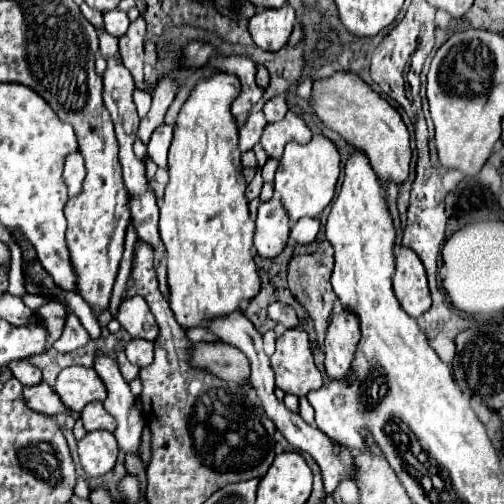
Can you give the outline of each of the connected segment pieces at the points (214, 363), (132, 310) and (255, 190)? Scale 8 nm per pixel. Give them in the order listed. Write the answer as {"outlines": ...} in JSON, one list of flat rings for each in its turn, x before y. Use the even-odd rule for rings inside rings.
{"outlines":[[[224,342,194,344,192,364,196,368,206,368,208,372,214,372,214,376,238,386,250,378,250,360,238,348]],[[140,296,122,300,120,312,118,312,118,322,134,338,156,340,158,324,156,324,154,316,150,314,150,308,146,308,146,300,142,300]],[[256,170,254,180,252,180,252,182,248,184,248,188,246,188,246,198,248,198,248,200,258,198,258,196,260,196,260,190,262,190,262,176,260,176,260,172]]]}

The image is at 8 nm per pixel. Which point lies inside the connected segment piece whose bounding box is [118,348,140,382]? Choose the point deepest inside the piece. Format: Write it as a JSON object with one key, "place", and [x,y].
{"place":[129,371]}

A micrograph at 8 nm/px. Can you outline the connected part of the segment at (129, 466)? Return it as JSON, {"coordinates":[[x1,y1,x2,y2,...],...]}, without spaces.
{"coordinates":[[127,454,125,456,125,466,128,472,138,476,142,492,145,493,147,487,146,470,141,459,134,454]]}

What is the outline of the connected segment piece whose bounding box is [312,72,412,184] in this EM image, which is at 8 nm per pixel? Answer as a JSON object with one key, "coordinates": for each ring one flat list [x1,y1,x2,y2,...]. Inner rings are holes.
{"coordinates":[[336,72,328,78,316,80,312,92,312,108,328,128,338,132,356,150,366,154,370,166,380,180,400,184,408,178,412,150,408,144,408,130,402,118,396,108,392,108,384,98,370,90,370,86,364,84,364,80,360,80,356,74]]}

